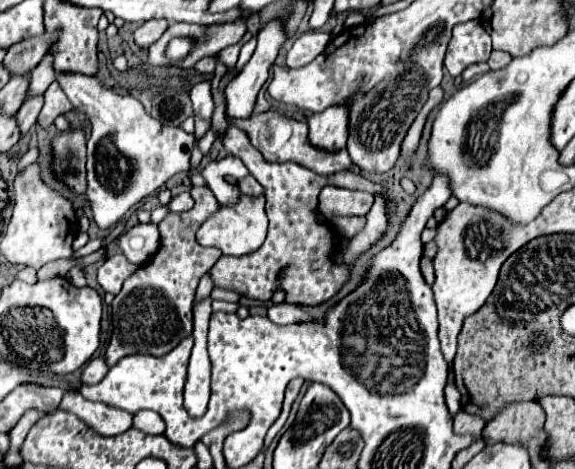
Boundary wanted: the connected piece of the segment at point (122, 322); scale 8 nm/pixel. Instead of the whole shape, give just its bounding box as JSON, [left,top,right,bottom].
[104,187,222,367]

